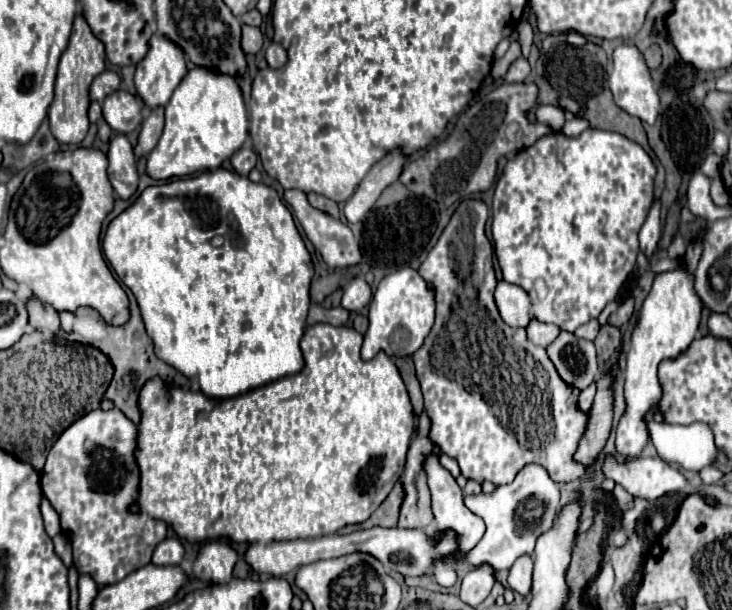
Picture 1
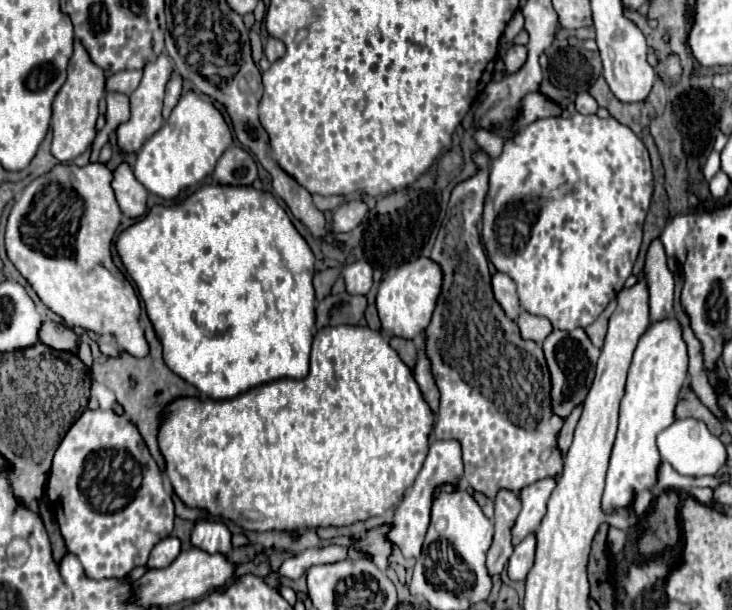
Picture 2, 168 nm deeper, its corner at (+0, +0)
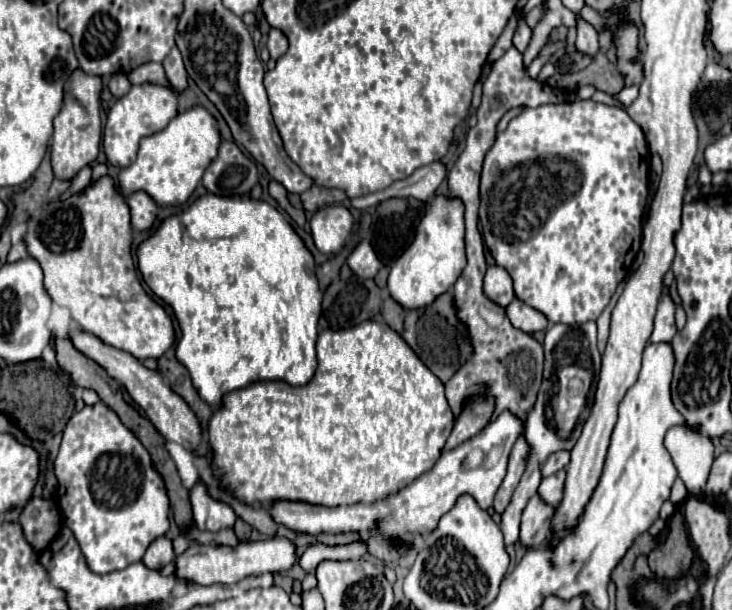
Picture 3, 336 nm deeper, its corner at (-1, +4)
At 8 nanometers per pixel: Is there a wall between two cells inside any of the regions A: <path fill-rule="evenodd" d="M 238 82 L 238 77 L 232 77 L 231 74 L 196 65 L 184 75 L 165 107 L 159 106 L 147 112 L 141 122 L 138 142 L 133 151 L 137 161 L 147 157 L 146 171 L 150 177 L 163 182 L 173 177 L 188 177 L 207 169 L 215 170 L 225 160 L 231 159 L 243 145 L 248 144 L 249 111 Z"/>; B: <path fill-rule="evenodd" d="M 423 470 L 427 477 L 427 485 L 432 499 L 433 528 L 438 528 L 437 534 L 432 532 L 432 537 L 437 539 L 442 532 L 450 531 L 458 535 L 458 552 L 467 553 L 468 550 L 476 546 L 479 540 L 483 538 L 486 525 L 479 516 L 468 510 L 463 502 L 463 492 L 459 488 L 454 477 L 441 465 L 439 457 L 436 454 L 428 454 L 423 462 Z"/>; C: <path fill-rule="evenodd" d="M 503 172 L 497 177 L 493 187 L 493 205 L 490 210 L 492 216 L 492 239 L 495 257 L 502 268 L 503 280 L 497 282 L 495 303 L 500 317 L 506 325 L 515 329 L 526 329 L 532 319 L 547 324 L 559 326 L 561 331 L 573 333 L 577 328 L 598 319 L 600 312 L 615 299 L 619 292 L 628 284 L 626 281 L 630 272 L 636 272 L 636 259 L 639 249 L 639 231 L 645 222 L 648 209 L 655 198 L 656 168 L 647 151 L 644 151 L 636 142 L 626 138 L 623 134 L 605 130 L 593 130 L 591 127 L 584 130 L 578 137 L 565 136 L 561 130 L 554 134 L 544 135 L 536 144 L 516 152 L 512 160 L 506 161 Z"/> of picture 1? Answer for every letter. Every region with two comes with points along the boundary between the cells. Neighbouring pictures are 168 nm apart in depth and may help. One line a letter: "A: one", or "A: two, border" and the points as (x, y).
A: two, border (165, 107), (161, 134), (148, 156)
B: one
C: two, border (503, 280), (519, 285), (526, 292), (531, 302), (533, 318)

